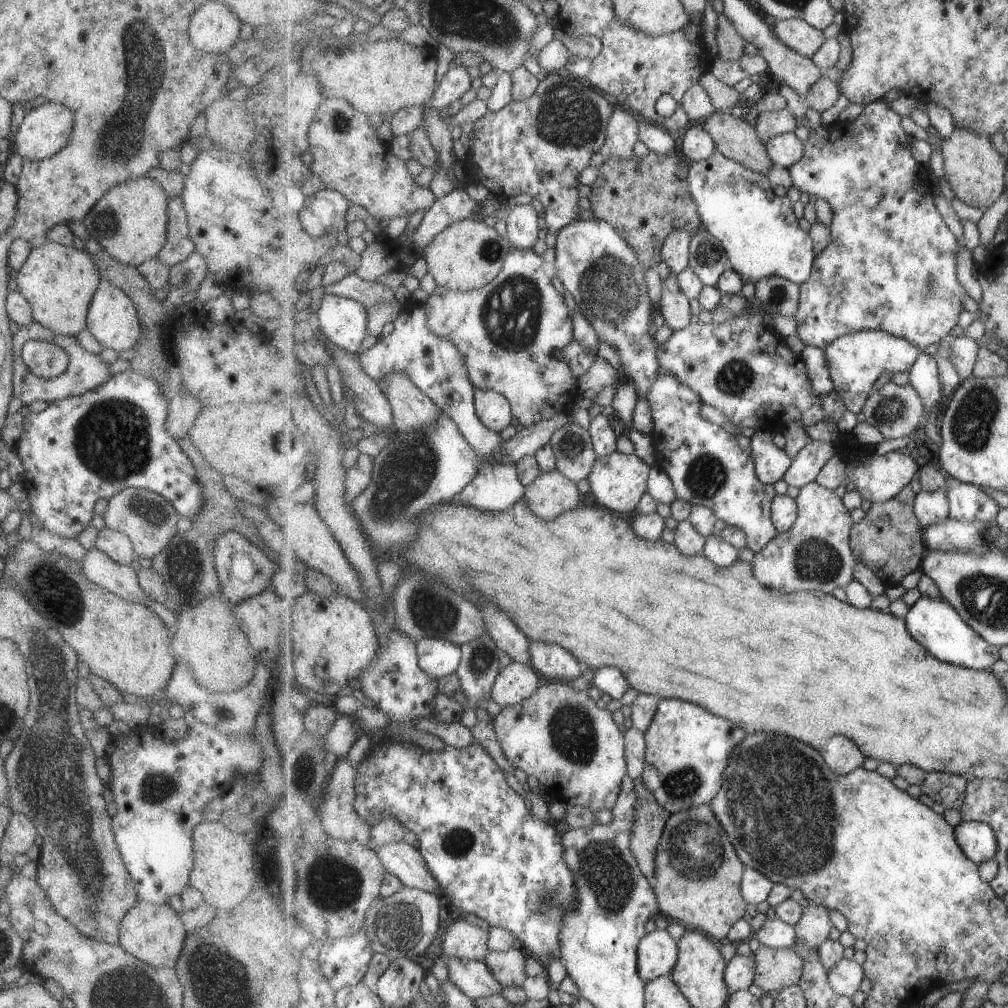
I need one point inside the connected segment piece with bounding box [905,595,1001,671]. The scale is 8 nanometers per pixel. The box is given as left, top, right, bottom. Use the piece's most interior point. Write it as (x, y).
(935, 623)

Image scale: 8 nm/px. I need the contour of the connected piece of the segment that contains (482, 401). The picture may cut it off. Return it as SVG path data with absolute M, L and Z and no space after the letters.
M477 389L476 409L483 424L492 431L503 432L513 422L512 404L500 392Z

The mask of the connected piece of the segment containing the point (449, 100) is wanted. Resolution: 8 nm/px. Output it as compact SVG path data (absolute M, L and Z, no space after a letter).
M463 66L451 67L444 74L438 89L423 108L427 108L431 105L441 112L445 106L453 104L453 102L459 100L465 92L471 90L471 80L472 78L469 76L469 72L467 72Z

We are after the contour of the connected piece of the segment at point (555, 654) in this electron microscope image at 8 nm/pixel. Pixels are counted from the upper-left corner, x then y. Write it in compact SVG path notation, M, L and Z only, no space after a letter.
M531 644L533 655L532 666L541 674L544 679L557 679L558 681L567 681L570 683L575 678L583 674L579 660L565 648L553 644Z

